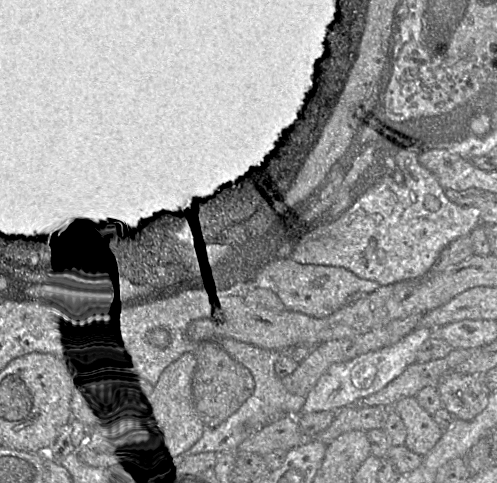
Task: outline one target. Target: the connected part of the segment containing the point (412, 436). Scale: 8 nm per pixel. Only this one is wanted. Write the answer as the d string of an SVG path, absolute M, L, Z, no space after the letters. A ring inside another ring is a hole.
M405 397L394 405L406 428L405 446L412 452L425 456L442 436L437 423L418 403L415 397Z

